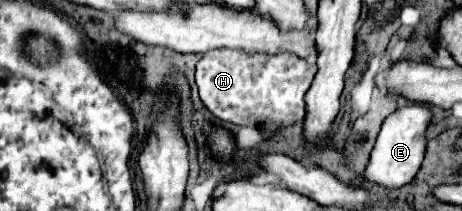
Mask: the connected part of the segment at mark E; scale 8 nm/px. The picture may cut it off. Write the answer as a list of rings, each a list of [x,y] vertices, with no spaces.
[[[410,102],[404,108],[398,108],[394,114],[390,114],[382,124],[382,130],[370,154],[368,166],[364,170],[364,180],[374,182],[386,190],[398,190],[404,184],[412,182],[424,158],[428,124],[430,124],[430,112],[416,102]]]

